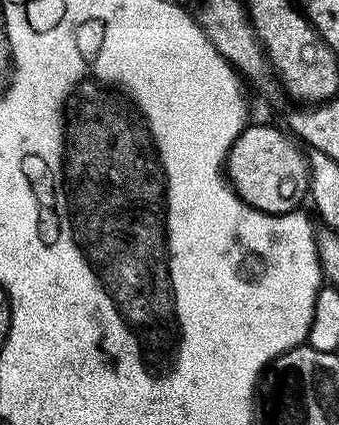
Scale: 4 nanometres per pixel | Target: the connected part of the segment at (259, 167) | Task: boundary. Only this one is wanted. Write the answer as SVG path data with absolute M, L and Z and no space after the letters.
M245 125L226 159L226 178L236 195L247 206L264 214L299 211L309 197L309 166L305 151L281 130L276 126Z

